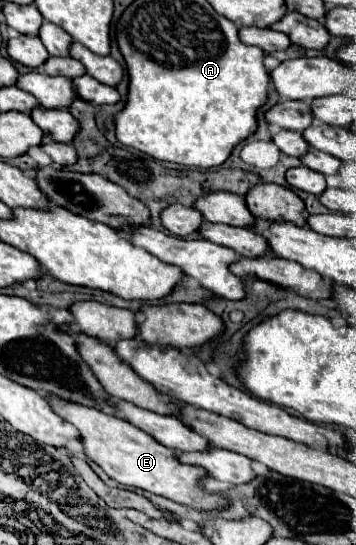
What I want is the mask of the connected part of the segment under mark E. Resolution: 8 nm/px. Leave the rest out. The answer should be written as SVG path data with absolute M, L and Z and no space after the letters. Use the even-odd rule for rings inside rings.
M48 397L48 403L60 417L70 421L80 431L80 441L84 455L98 463L108 477L114 481L146 489L156 495L164 495L176 503L200 509L200 511L214 511L226 505L226 501L218 495L202 493L198 489L198 481L206 477L206 471L202 467L184 465L176 459L176 453L164 445L160 445L156 439L152 439L148 433L140 431L138 427L114 417L100 413L98 409L88 409L86 405L72 405L72 401L60 401L58 397Z

